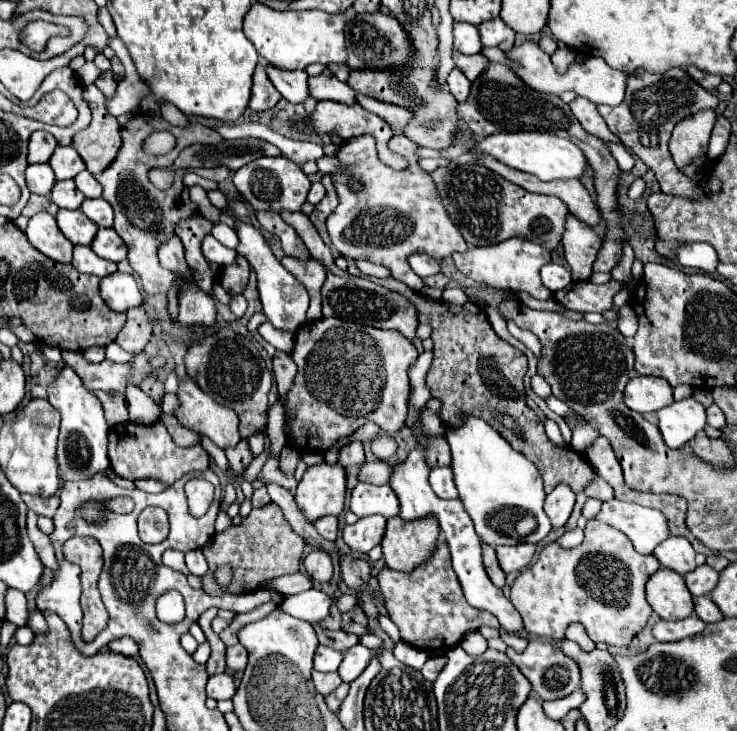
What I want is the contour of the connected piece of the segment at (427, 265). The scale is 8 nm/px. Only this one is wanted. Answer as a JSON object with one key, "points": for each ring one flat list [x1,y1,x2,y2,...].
{"points":[[412,254,412,256,408,256,408,262,410,262,410,268,420,278,426,278,426,276,440,272,440,264,434,258,428,258,428,254]]}

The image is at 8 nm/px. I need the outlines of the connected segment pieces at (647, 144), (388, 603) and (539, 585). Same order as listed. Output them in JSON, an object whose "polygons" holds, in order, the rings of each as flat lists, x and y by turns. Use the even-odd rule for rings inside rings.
{"polygons":[[[672,68,664,74,648,74,648,72,636,72,628,76,628,88,624,102,620,106,598,106,598,112,606,120,608,128,622,140,622,144,632,150,650,170,654,170,660,188,664,194,674,196,700,196,702,190,698,184,688,180,672,162,672,154,668,150,668,140,672,134,674,124,678,124,682,118,696,114,698,110,716,108,718,98,710,92,706,92,702,86,698,86,694,80,688,78,688,74,682,68]],[[440,542,436,546,432,560,428,560,424,566,418,566,410,574,384,568,378,574,378,584,380,584,380,592,384,598,388,618,398,626,402,640,420,650,432,652,432,650,452,648,472,628,474,630,480,626,500,628,498,620,492,614,480,612,480,610,468,606,468,602,460,590,460,582,452,570,448,546,444,542]],[[588,520,584,534,584,542,576,548,562,548,558,542,550,542,548,546,544,546,538,556,538,562,530,568,524,568,514,580,510,598,514,598,514,608,520,612,524,628,530,634,562,640,566,628,572,622,580,622,594,642,626,646,646,626,650,614,653,613,646,602,644,586,648,578,660,568,660,562,652,554,638,554,632,542,628,542,628,538,620,530,598,520]]]}

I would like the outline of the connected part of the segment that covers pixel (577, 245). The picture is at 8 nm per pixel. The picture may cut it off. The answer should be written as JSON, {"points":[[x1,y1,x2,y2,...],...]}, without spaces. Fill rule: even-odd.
{"points":[[568,214,566,218,566,232,562,236,564,256,572,272,572,280,588,280,592,274,592,264,596,260,596,254,602,246,600,236,580,222,576,216]]}

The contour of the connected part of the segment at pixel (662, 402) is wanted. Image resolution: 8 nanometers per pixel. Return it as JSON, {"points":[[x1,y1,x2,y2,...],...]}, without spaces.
{"points":[[636,376,624,390,624,402,630,410,640,414,658,412,674,402,672,386,658,376]]}

